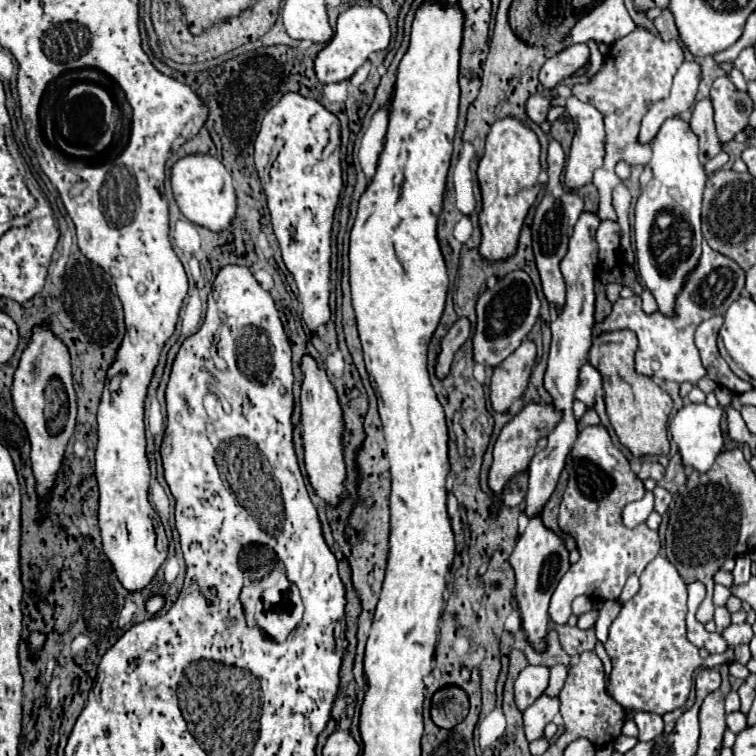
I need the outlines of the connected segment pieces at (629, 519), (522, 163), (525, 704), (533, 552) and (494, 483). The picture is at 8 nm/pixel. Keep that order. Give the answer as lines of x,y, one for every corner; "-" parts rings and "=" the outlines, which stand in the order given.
646,491
646,495
640,501
628,503
624,509
624,525
626,527
636,527
648,519
648,515
654,511
654,497
652,491
=
516,117
498,119
486,137
486,151
478,165
478,181
482,191
482,211
480,211
482,257
498,261
514,255
524,217
540,191
538,183
540,171
542,171
540,141
536,133
=
528,665
520,671
514,685
514,697
520,711
528,709
546,691
548,673
550,669
546,665
=
542,515
530,517
530,523
526,531
518,537
518,543
510,555
510,565
516,571
516,599
520,603
520,613
522,613
522,627
526,637
536,649
544,649
544,637
548,631
548,603
550,597
562,579
562,575
570,569
568,561
568,549
566,543
560,535
556,535
552,529
548,529
542,523
=
530,403
526,405
510,423
504,425
504,429
500,431
496,445
494,445
494,463
490,467
488,473
488,483
490,489
500,497
502,489
508,485
508,481
512,477
516,477
518,473
522,473
524,469
528,469
534,453
536,453
536,443
540,437
546,437
552,431
552,425
556,425
556,409
552,409
552,405
536,405

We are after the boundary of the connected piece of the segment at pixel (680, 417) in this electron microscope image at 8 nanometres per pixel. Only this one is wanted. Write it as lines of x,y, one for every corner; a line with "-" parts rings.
690,403
690,405
682,407
676,413
676,417
670,421
670,433
672,433
674,443
680,449
684,467
692,467
700,473
706,473
712,467
716,455
722,451
722,445
724,445
724,437
722,437
722,429
720,429
722,413
724,413
724,409
720,409
720,407
712,409
704,403
702,405

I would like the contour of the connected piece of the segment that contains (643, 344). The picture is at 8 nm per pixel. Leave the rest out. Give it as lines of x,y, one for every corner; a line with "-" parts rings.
702,245
702,249
704,251
700,257
700,265
688,275
684,293
680,293
676,301
676,317
664,317
660,311
646,315
640,307
640,297
634,295
630,299
618,299
612,307
612,313
602,323
594,325
596,335
612,329
630,329
636,333
636,371
642,375
676,383
698,383
706,375
698,349
694,345
694,331
702,321
714,315
724,315
726,309
740,297
744,289
744,271
740,265
736,265
736,261
724,257
722,253
716,253
708,245

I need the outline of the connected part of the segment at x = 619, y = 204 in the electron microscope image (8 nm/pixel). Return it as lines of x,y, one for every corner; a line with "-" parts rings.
620,183
620,185
614,189
614,199
612,199
612,203
614,203
614,209
618,211
620,223
624,223
624,227
628,225
628,207
630,207
630,201
632,201
630,191

